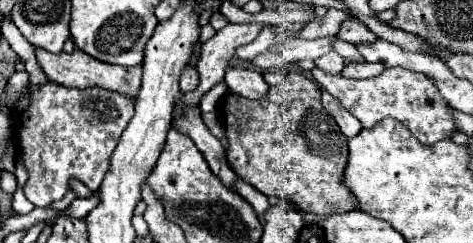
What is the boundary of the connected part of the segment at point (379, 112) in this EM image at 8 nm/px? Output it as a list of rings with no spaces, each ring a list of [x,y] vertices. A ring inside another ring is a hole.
[[[319,68],[311,72],[321,88],[341,100],[341,106],[359,118],[363,128],[375,126],[379,120],[391,116],[399,120],[409,132],[423,144],[435,144],[455,132],[453,118],[449,116],[449,104],[441,98],[435,84],[425,76],[405,68],[387,68],[381,76],[369,80],[347,80],[343,76],[331,76]]]

